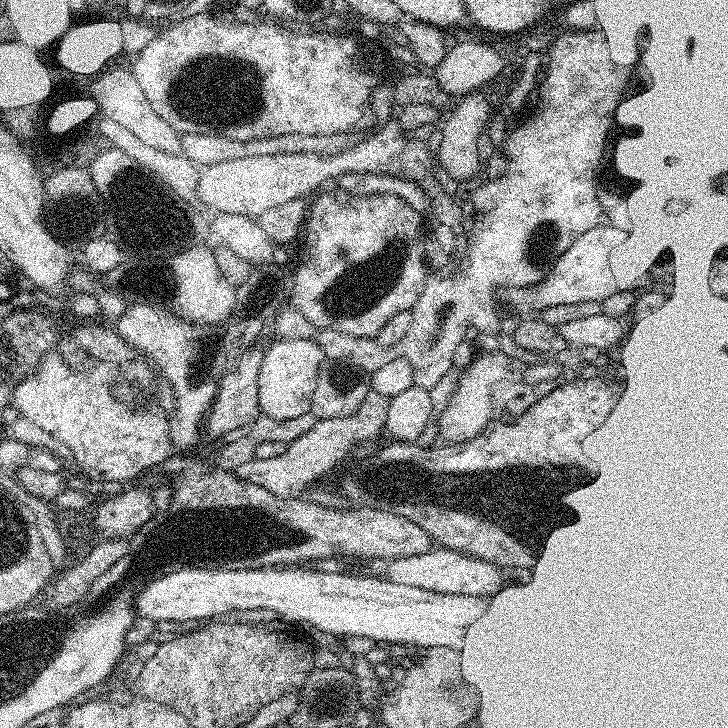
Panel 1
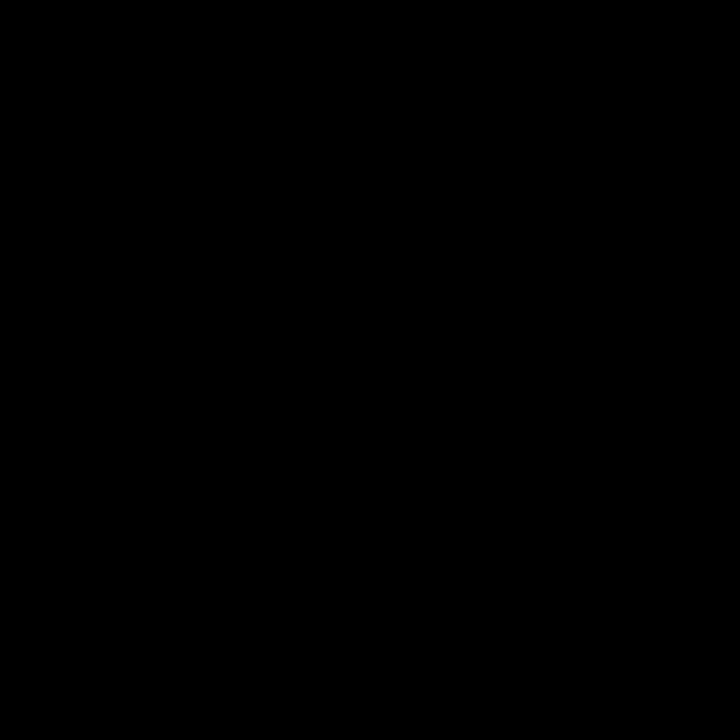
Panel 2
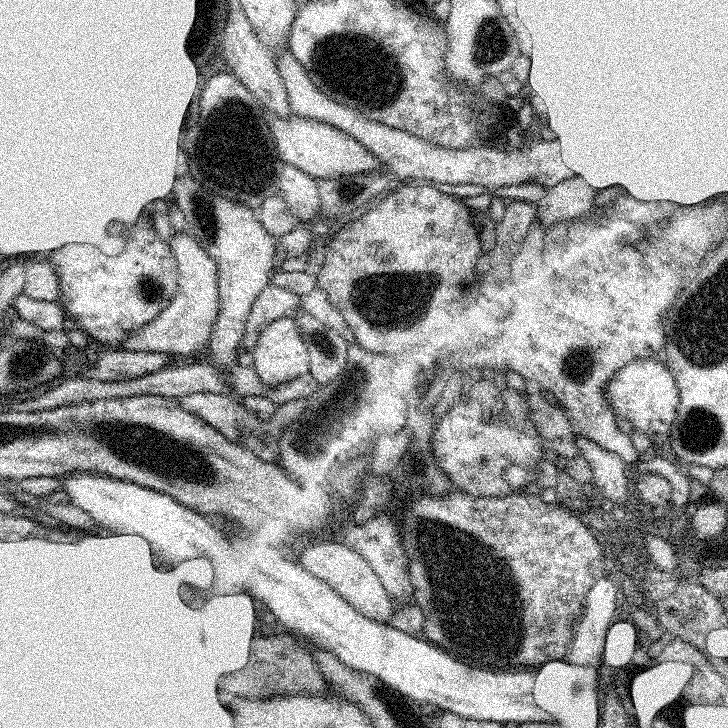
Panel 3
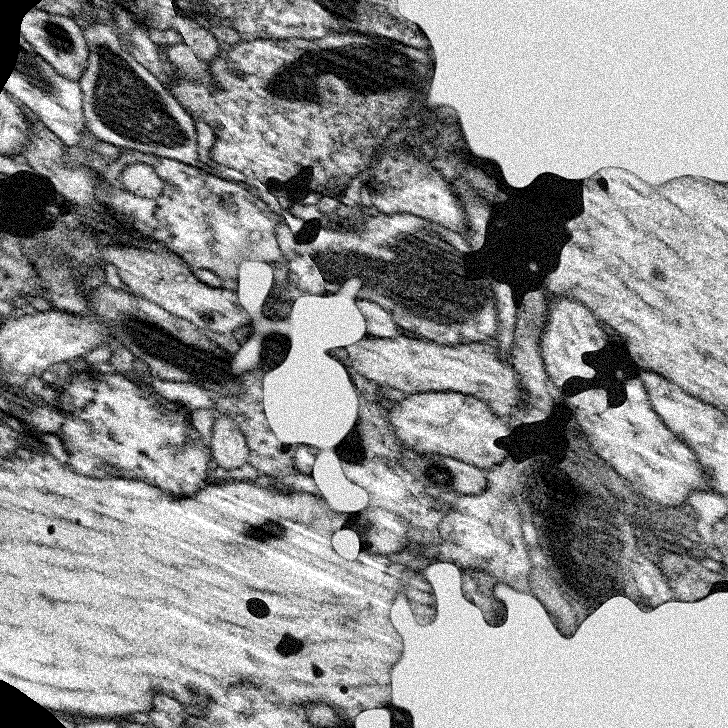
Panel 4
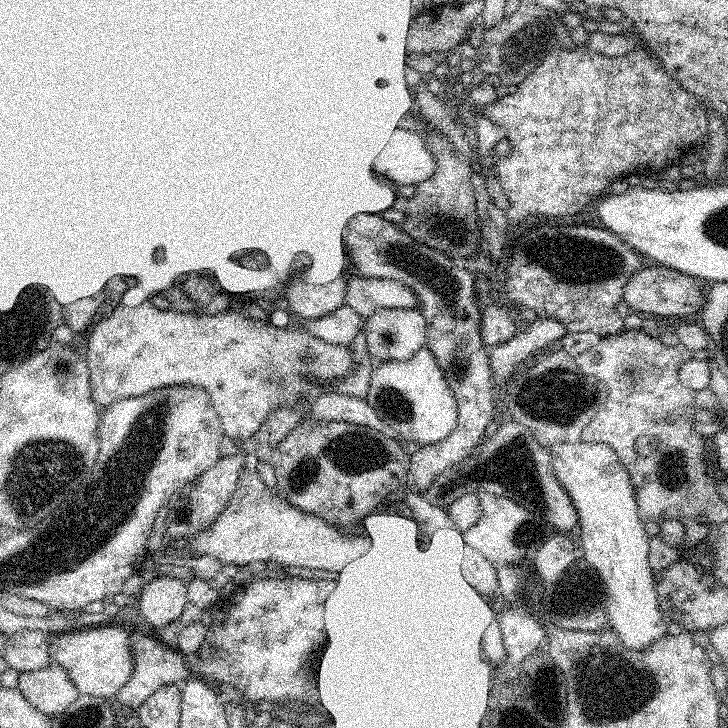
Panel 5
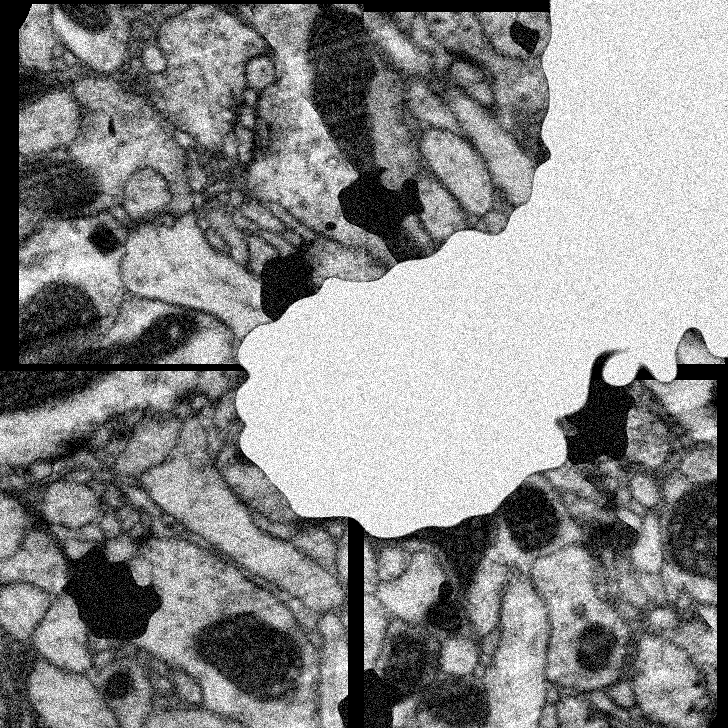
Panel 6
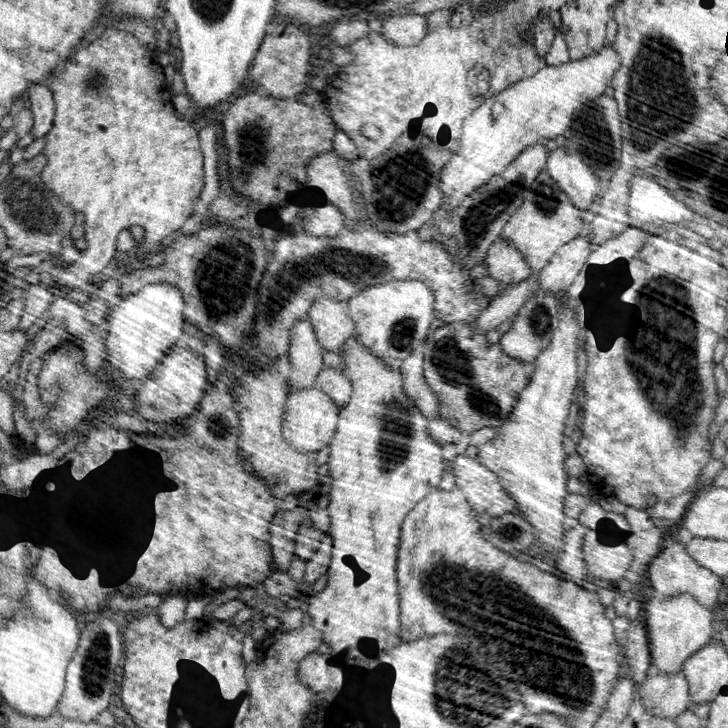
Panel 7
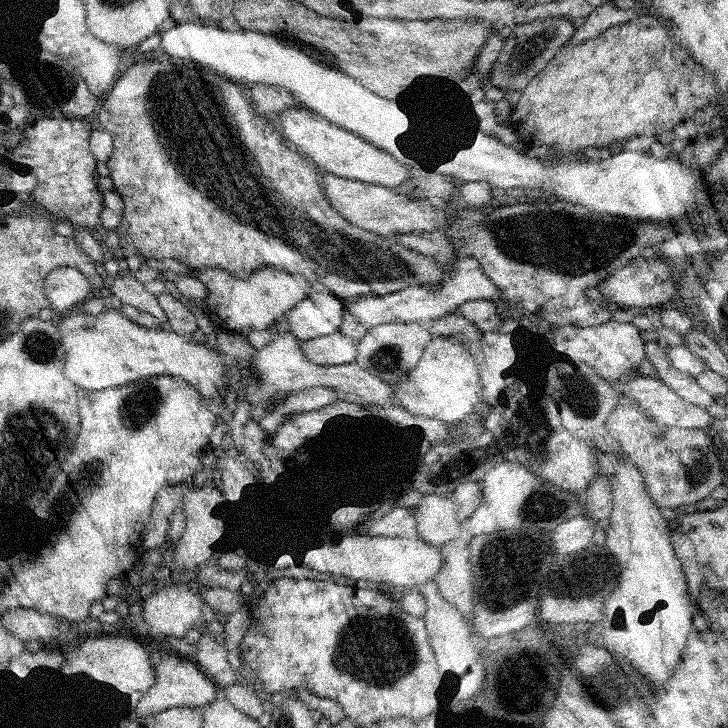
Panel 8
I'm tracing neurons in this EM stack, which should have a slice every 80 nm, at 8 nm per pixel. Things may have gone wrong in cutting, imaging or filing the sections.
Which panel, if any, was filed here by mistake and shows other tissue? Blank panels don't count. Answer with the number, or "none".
4

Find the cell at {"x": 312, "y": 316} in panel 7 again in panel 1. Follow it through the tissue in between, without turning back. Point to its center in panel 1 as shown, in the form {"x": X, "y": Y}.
{"x": 340, "y": 389}

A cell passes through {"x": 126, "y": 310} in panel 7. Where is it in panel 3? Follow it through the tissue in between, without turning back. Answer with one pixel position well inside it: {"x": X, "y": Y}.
{"x": 352, "y": 577}

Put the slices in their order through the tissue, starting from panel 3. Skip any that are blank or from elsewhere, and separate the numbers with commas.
3, 1, 8, 6, 5, 7

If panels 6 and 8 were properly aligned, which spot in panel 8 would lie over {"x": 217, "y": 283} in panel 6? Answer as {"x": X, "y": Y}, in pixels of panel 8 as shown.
{"x": 156, "y": 349}

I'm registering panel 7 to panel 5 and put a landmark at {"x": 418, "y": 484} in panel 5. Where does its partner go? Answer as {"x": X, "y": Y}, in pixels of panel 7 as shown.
{"x": 476, "y": 309}

